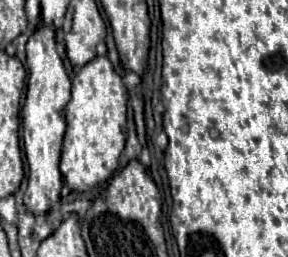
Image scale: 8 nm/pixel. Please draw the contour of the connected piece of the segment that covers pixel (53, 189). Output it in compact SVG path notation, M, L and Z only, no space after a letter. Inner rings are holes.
M43 20L37 24L35 32L29 36L27 46L28 79L26 86L25 106L23 106L23 140L25 156L29 162L29 186L25 194L25 206L37 214L47 212L61 194L61 172L59 156L61 142L65 134L65 104L71 96L71 80L63 58L57 52L55 28Z

